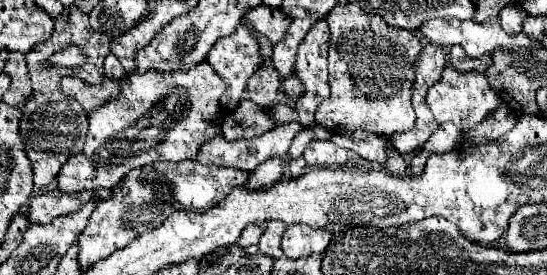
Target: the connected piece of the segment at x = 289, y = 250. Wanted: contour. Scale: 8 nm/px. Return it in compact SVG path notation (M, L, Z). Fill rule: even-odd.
M288 225L282 237L282 251L290 259L322 255L330 243L330 237L330 231L312 229L306 225Z

